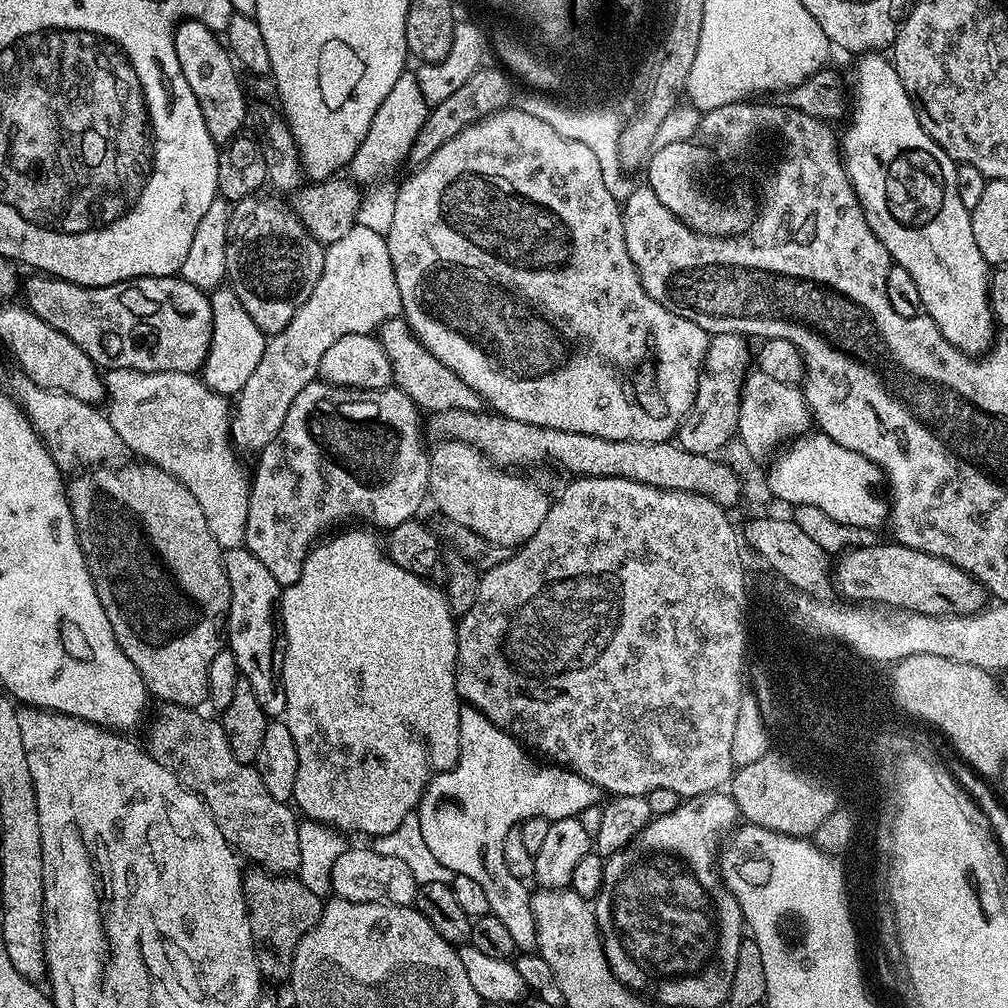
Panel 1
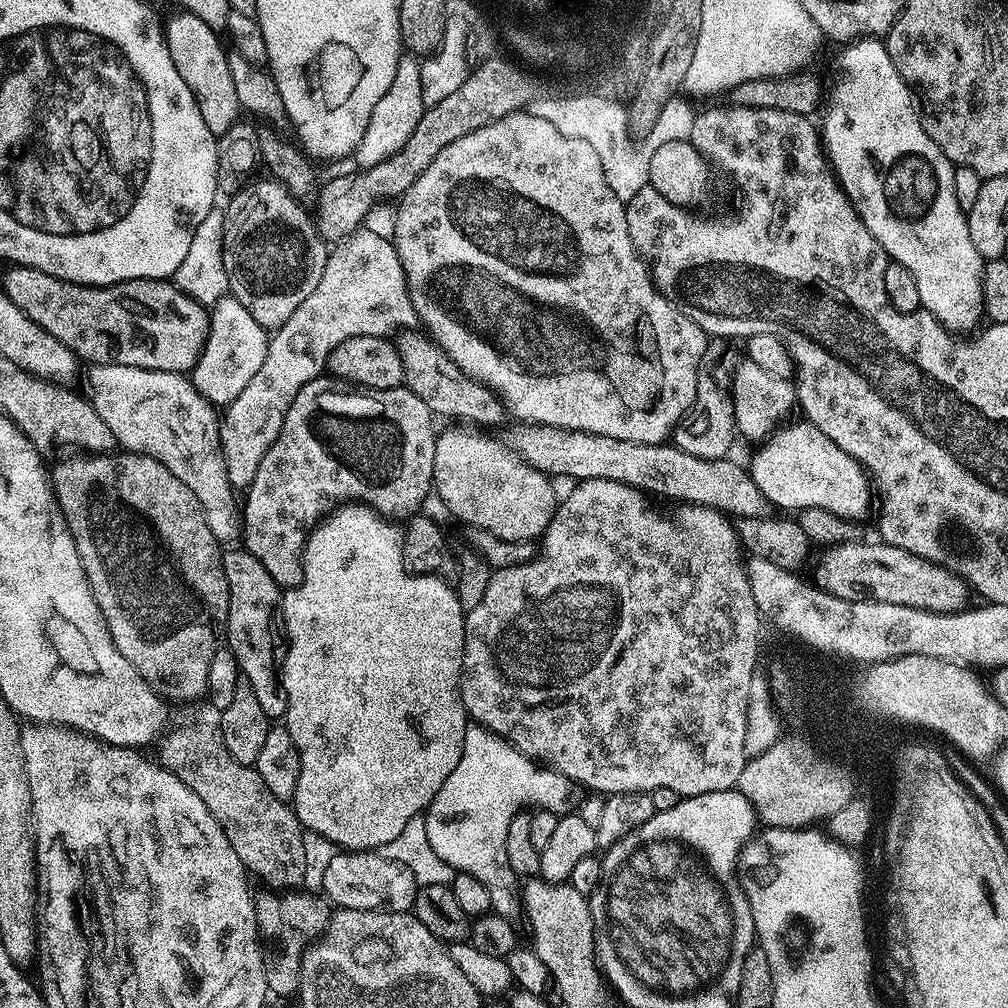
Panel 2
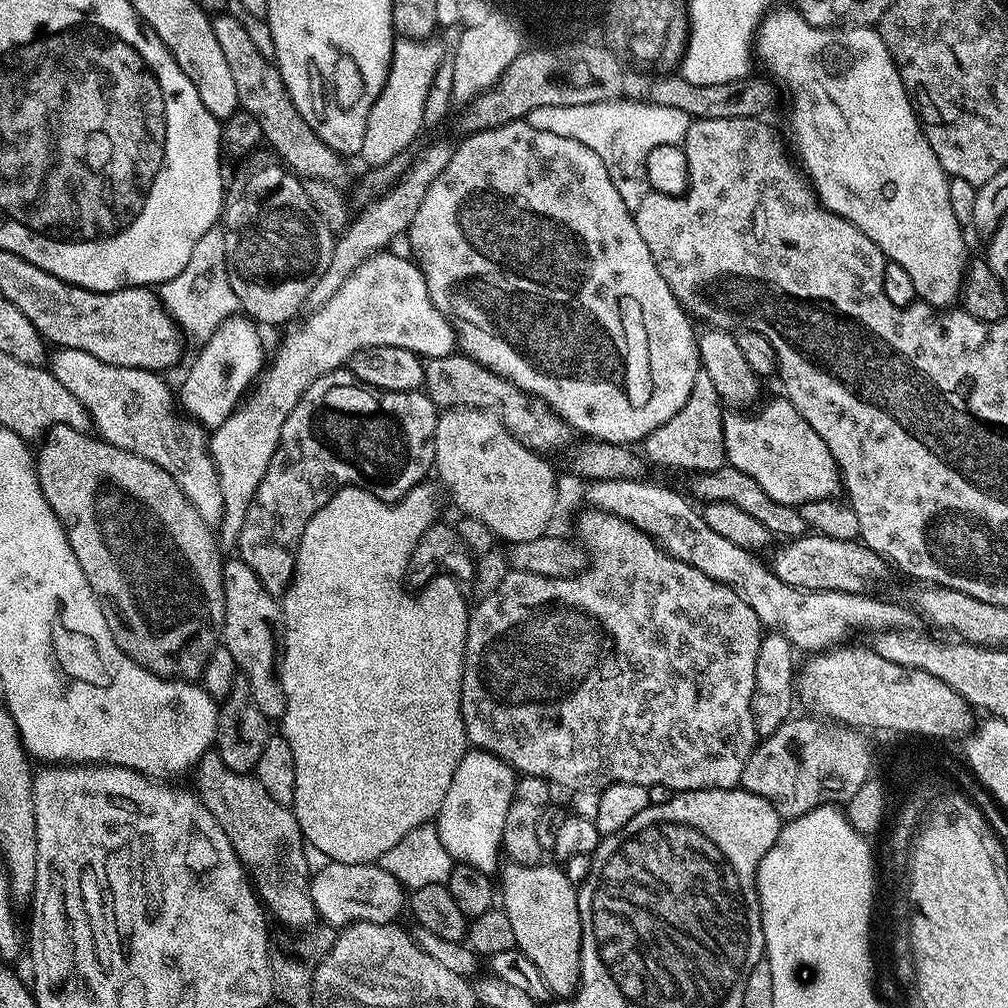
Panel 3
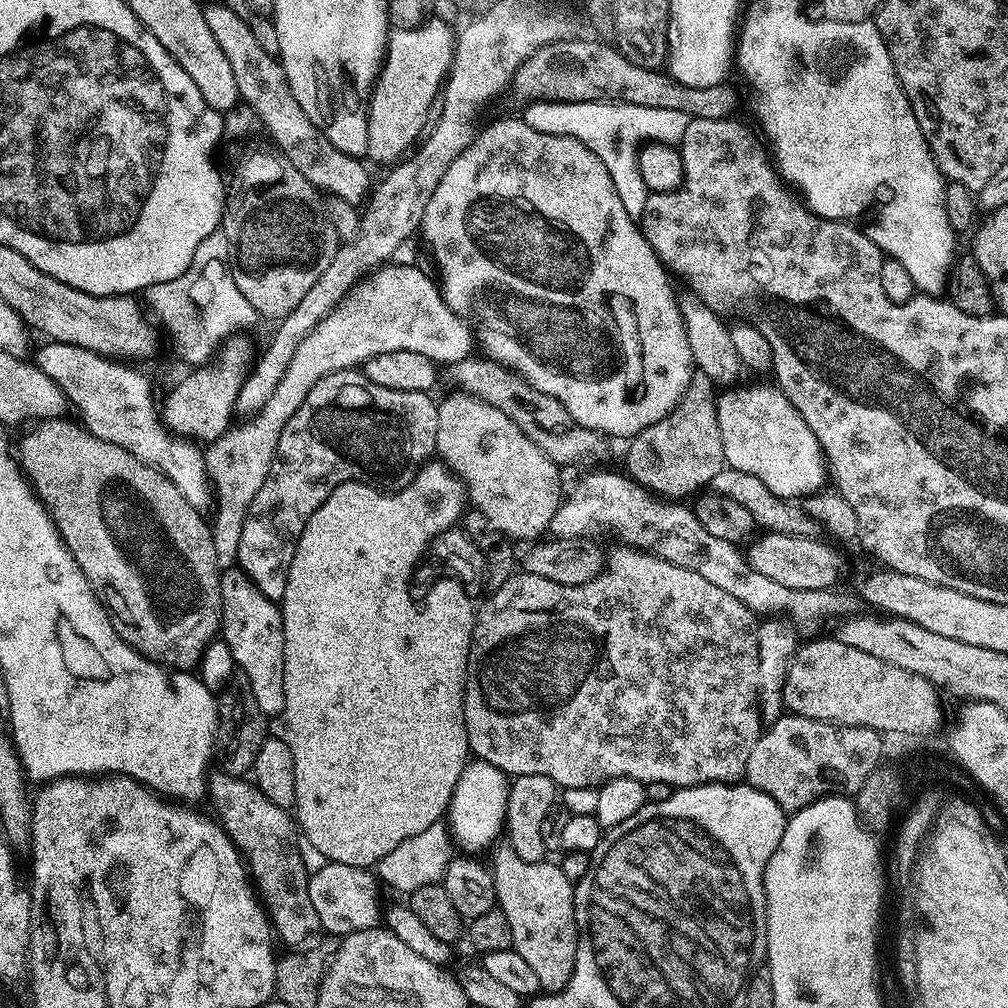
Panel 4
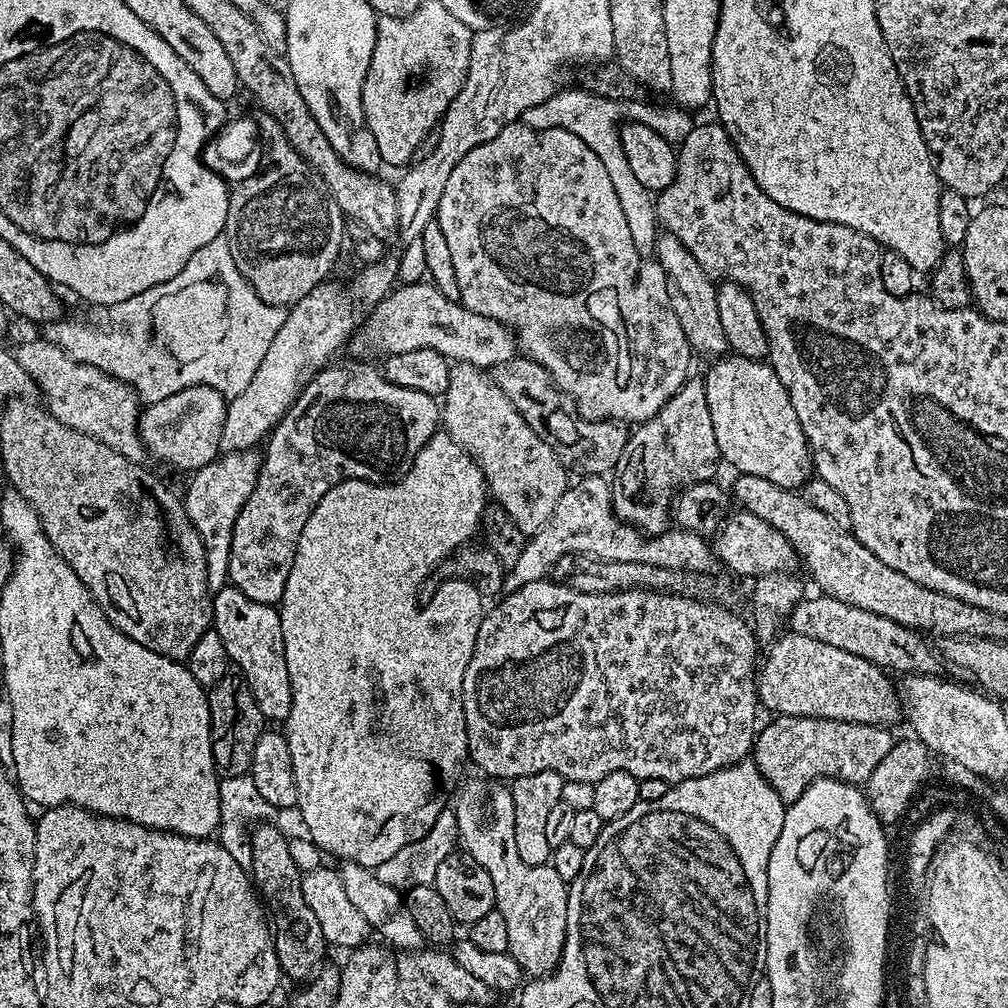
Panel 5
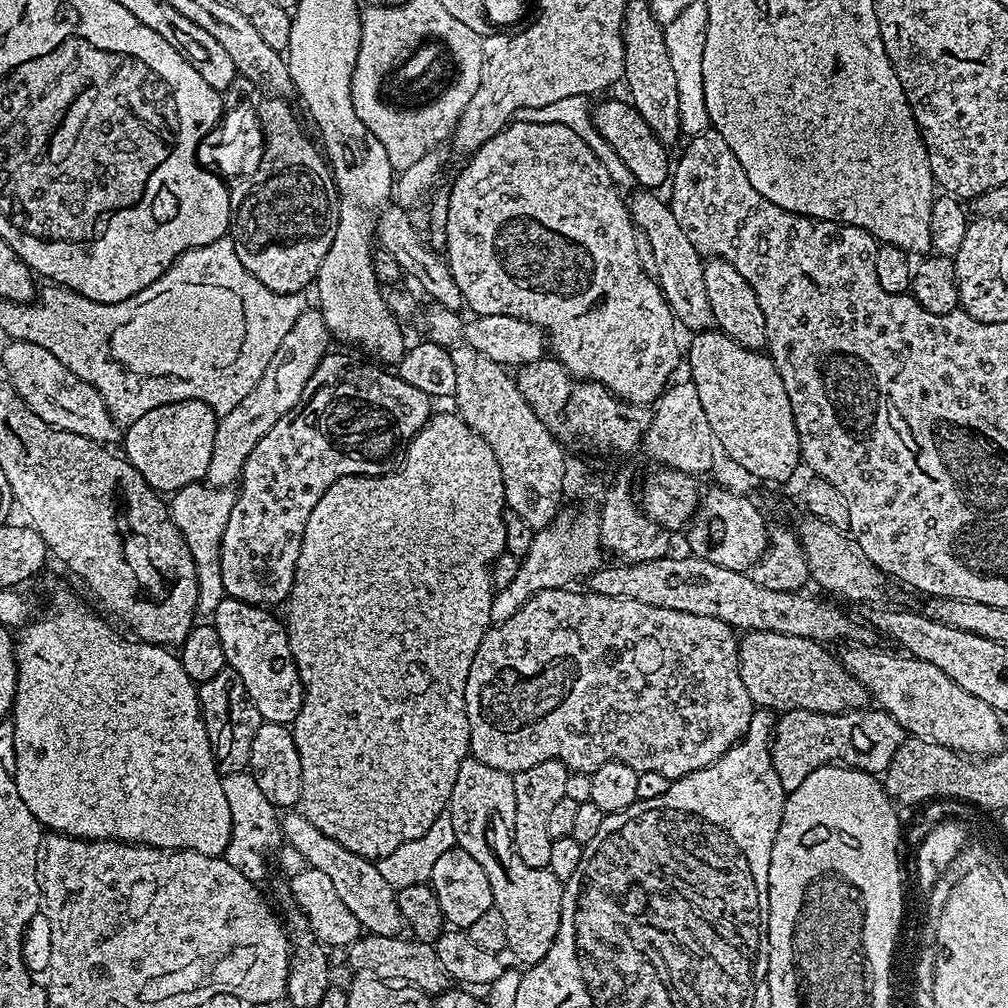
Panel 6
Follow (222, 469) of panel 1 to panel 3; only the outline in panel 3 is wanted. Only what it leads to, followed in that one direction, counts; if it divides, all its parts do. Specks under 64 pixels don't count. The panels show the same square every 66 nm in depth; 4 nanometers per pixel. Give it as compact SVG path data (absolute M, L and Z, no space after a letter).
M56 348L50 356L50 371L82 402L92 418L92 428L98 433L99 439L107 444L118 446L122 450L130 450L130 454L138 454L166 470L174 482L190 498L194 510L202 514L207 524L219 525L224 519L224 503L222 502L222 486L218 482L218 473L208 452L208 436L205 429L201 428L195 420L176 417L177 405L174 403L174 392L168 389L168 384L163 375L148 372L144 368L123 368L122 366L110 366L104 364L94 354L86 354L86 350L74 350L73 348Z

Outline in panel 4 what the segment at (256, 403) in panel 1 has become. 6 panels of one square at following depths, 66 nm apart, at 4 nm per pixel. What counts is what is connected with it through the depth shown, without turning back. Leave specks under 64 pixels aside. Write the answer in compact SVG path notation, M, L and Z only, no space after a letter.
M392 262L377 269L367 281L369 284L361 296L339 305L300 343L294 358L290 360L290 366L286 368L286 374L282 376L282 382L274 388L274 394L270 396L266 406L260 408L259 413L253 415L250 422L244 423L246 425L242 428L229 429L203 449L204 465L208 471L211 491L214 493L214 508L216 504L216 517L211 517L210 520L214 538L214 554L222 570L236 564L238 542L242 539L242 522L246 518L250 502L254 502L254 494L262 490L262 482L266 482L268 472L272 469L272 459L276 457L278 438L282 438L282 430L286 422L290 422L294 410L298 410L298 406L306 402L306 394L310 394L312 387L322 378L326 378L326 374L334 374L338 370L347 368L359 369L370 358L378 354L390 354L390 350L410 350L414 354L426 354L426 358L430 358L437 366L444 366L444 364L451 366L473 355L473 329L469 321L459 316L454 310L450 310L437 281L433 277L432 281L422 269L415 268L412 264L396 263Z

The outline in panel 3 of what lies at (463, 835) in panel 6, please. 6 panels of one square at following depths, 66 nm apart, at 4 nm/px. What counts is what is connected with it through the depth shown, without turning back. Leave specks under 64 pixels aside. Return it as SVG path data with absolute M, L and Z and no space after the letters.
M505 863L498 872L498 896L501 901L504 899L502 907L514 929L516 947L538 966L549 993L556 998L567 998L580 982L578 888L570 882L563 867L548 863L534 866Z

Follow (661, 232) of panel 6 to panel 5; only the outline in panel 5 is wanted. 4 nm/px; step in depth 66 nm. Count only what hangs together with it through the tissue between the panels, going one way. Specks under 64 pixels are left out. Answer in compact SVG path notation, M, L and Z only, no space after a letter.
M667 234L657 235L656 253L657 264L662 266L666 274L666 294L670 294L670 306L674 314L678 314L678 323L682 326L682 334L686 334L686 342L692 347L693 353L711 358L720 358L729 351L726 334L722 334L722 318L718 318L718 288L715 288L713 277L698 266L698 260L678 238Z

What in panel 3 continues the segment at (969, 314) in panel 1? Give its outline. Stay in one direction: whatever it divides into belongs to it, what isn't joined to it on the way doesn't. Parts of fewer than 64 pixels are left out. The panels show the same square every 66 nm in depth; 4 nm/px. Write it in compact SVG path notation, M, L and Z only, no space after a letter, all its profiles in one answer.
M773 7L760 21L760 27L756 30L754 37L754 52L762 63L768 67L767 75L777 85L788 84L788 96L792 99L792 117L788 120L788 128L792 131L792 144L796 147L796 156L800 159L799 167L803 175L807 177L816 193L816 199L824 205L827 212L838 214L842 219L849 220L866 238L870 238L882 250L882 254L891 263L902 266L906 274L914 282L914 290L917 297L923 303L931 304L937 310L947 309L949 306L961 299L962 285L964 283L964 270L966 267L966 255L964 256L964 232L965 229L954 218L954 210L950 210L950 190L947 172L938 162L938 154L930 150L930 142L924 136L924 129L920 126L920 117L917 116L911 100L908 98L908 91L900 77L896 64L890 58L886 46L882 42L879 31L872 26L833 26L831 28L816 28L810 22L804 20L801 12L795 7L788 8Z

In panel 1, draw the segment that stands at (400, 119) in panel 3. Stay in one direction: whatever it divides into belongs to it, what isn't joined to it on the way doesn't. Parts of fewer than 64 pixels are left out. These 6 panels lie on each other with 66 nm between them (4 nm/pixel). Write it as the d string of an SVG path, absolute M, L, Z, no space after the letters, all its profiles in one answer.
M405 70L398 82L394 82L390 94L386 94L382 106L378 106L378 114L374 114L374 122L370 122L370 130L366 130L366 138L362 138L362 146L358 146L354 154L350 165L351 179L356 182L372 180L382 175L387 168L394 167L402 160L407 161L414 146L414 138L418 138L429 111L428 99L418 87L415 71Z

